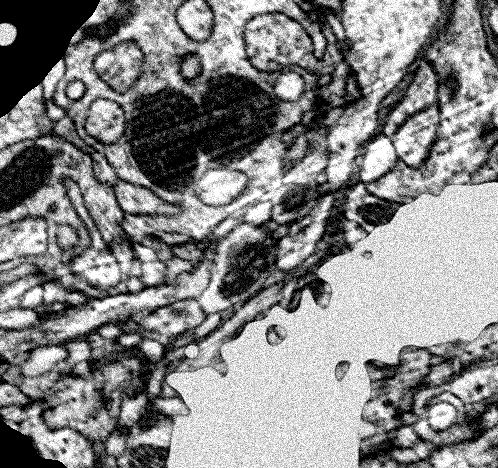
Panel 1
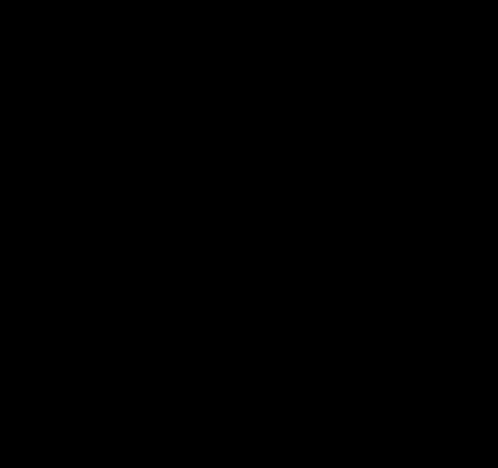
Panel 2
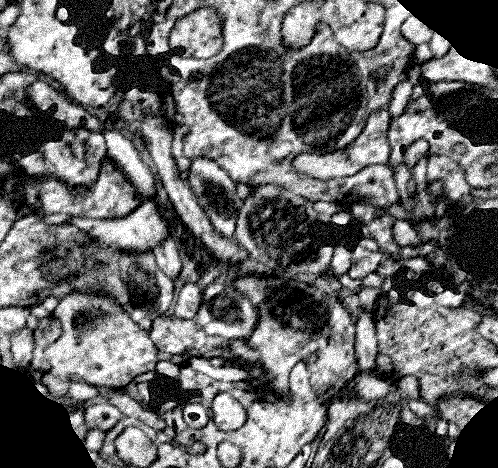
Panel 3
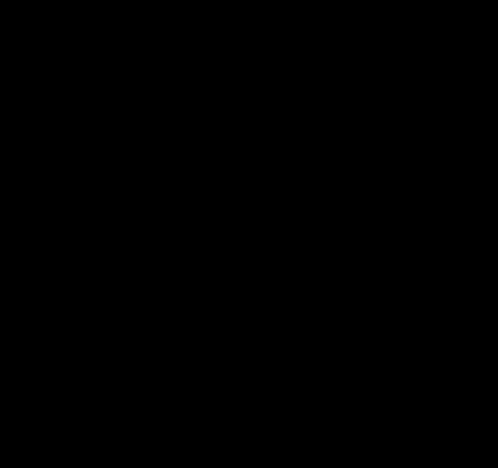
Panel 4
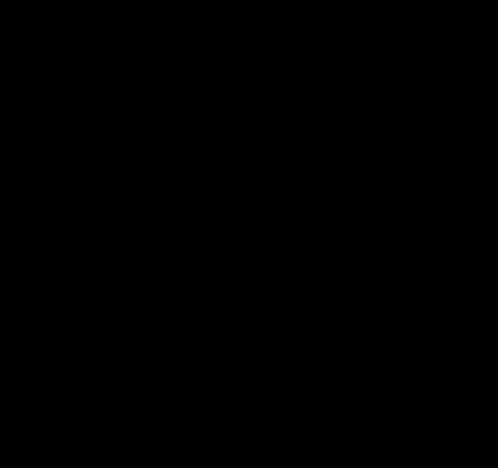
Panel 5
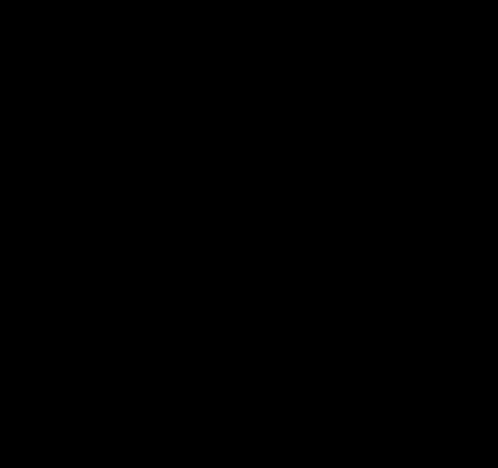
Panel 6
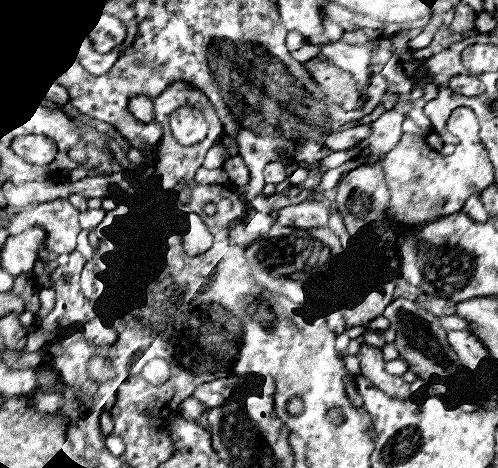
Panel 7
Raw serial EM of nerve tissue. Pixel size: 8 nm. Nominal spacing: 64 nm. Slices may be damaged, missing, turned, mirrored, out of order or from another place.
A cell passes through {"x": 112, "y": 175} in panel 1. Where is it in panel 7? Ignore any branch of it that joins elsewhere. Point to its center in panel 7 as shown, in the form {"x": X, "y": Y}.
{"x": 190, "y": 409}

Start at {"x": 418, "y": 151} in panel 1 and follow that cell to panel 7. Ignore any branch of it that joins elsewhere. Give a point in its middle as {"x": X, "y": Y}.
{"x": 140, "y": 107}

